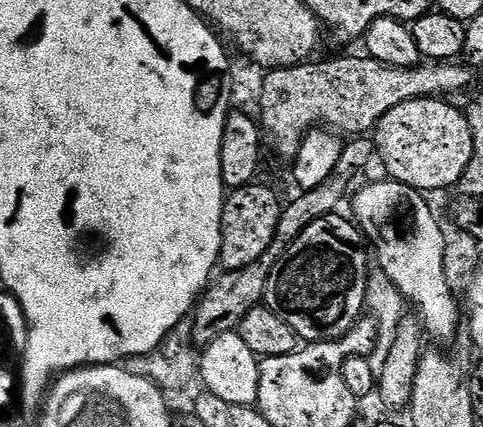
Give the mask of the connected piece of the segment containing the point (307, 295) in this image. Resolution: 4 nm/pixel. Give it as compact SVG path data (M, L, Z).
M336 211L315 219L287 247L267 279L264 305L275 311L305 343L338 341L366 312L371 257L360 249L363 242L360 228L348 216L340 215Z

